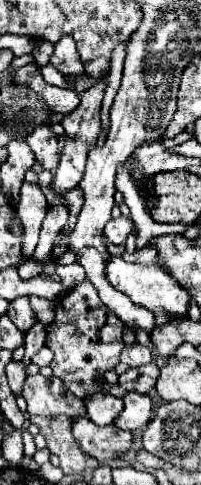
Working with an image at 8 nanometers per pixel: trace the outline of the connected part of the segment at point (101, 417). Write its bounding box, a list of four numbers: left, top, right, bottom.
[86,394,124,426]

